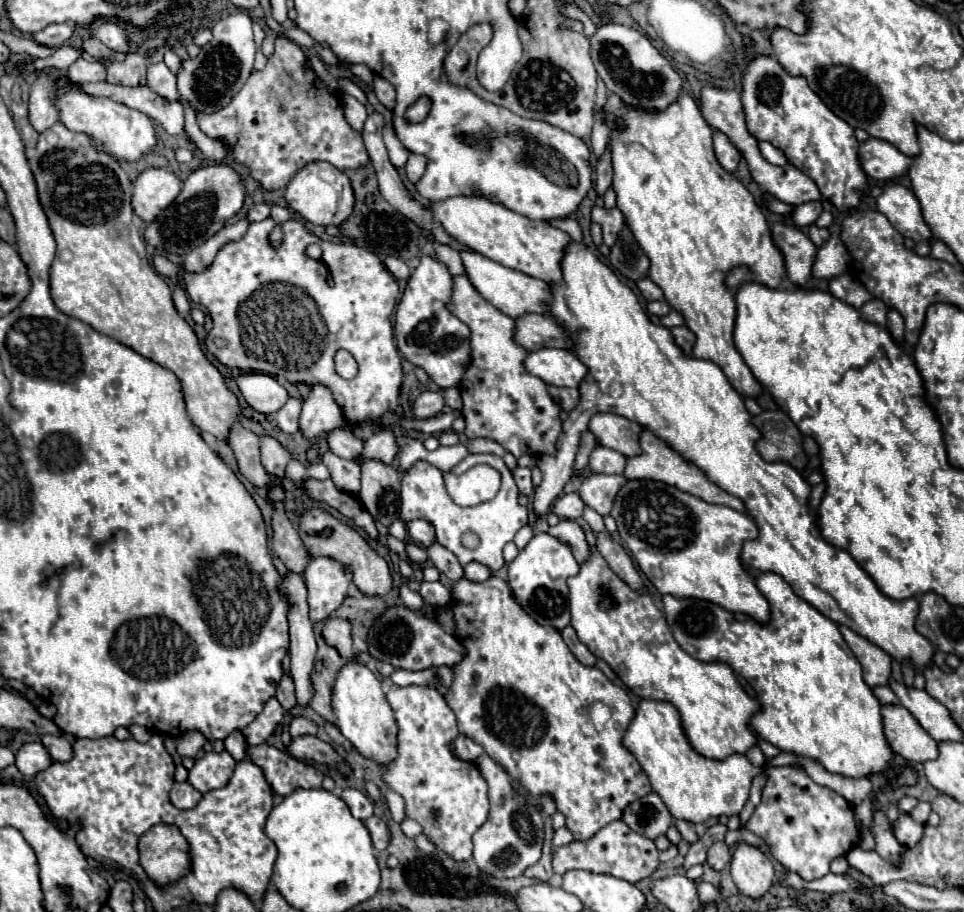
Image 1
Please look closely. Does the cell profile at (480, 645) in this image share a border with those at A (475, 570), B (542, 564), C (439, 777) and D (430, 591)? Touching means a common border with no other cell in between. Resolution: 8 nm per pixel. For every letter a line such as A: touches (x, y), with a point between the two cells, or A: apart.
A: touches (478, 581)
B: touches (524, 610)
C: touches (451, 710)
D: touches (451, 597)

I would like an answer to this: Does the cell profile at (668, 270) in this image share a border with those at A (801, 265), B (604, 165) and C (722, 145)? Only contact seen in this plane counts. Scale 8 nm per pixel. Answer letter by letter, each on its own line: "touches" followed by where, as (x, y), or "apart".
A: touches (779, 251)
B: touches (611, 166)
C: touches (715, 156)

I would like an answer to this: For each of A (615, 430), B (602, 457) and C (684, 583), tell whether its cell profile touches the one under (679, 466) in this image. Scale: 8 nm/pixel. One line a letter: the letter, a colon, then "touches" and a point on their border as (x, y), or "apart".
A: touches (639, 445)
B: touches (624, 465)
C: touches (687, 492)

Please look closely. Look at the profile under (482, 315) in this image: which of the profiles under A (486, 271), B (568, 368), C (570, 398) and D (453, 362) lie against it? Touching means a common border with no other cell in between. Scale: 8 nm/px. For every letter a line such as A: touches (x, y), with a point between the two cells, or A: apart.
A: touches (485, 298)
B: touches (532, 374)
C: touches (552, 400)
D: touches (465, 324)

